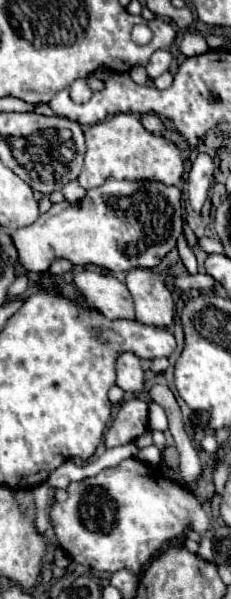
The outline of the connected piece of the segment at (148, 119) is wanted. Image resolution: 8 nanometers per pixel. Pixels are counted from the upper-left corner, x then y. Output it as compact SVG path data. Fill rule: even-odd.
M143 115L141 117L141 123L143 123L143 127L147 129L147 131L151 131L151 133L163 133L165 131L165 127L163 127L163 121L157 117L157 115Z

